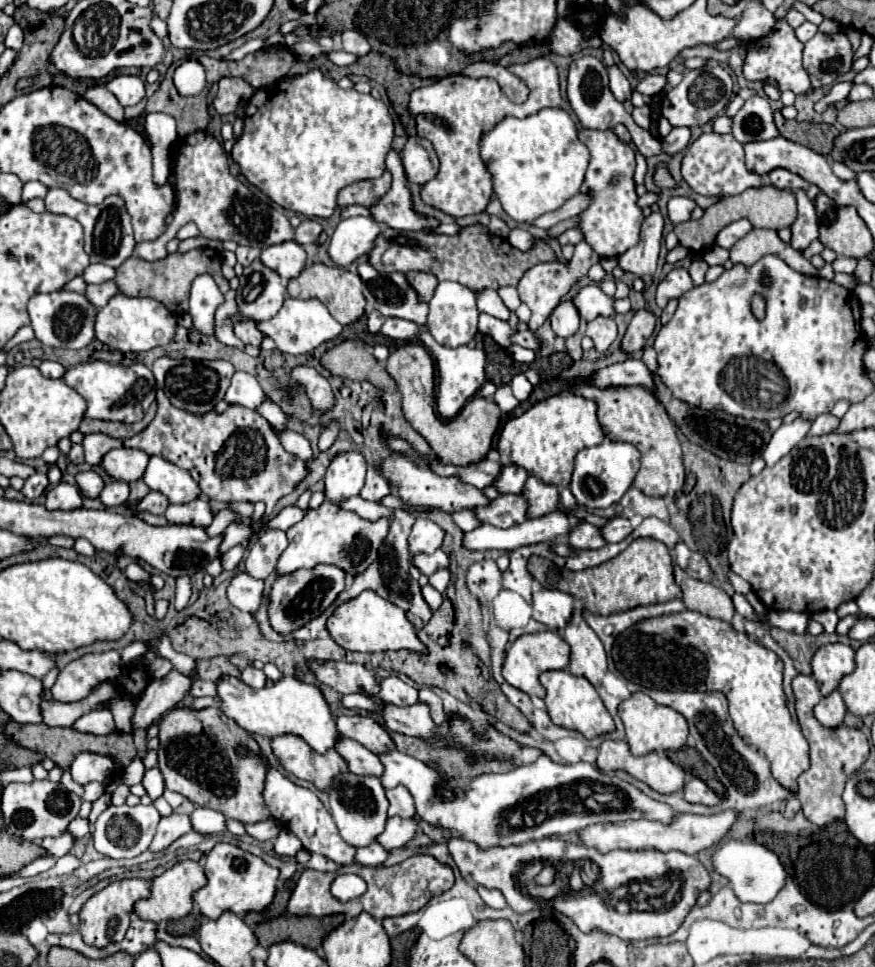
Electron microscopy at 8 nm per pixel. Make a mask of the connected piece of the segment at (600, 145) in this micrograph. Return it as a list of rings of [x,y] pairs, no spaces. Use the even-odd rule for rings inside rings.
[[[581,130],[579,140],[589,148],[591,162],[581,186],[581,194],[589,194],[589,206],[579,214],[579,232],[583,240],[601,256],[617,258],[639,242],[643,210],[637,206],[637,192],[633,182],[635,154],[629,144],[621,142],[613,130]]]

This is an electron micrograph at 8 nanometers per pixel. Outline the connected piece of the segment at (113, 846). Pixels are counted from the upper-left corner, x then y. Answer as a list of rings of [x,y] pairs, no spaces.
[[[109,806],[93,824],[93,840],[99,854],[121,860],[121,858],[135,858],[145,852],[155,836],[155,828],[159,824],[159,812],[155,806]]]

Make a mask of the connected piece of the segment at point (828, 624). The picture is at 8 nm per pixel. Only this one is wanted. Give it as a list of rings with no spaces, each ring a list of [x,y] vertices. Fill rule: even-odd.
[[[823,610],[821,612],[816,612],[814,616],[812,614],[812,618],[821,623],[824,627],[825,632],[827,633],[835,633],[836,625],[840,620],[837,613],[832,610]]]

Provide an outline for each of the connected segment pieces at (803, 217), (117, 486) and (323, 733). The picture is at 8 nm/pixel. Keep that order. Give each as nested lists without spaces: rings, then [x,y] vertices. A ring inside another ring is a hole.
[[[795,190],[793,194],[797,198],[798,216],[790,226],[790,230],[792,231],[790,245],[795,250],[801,252],[801,250],[805,250],[819,236],[817,212],[813,208],[813,202],[807,198],[805,190]]]
[[[113,480],[111,484],[107,484],[103,488],[99,498],[105,506],[121,506],[129,498],[129,484],[121,482],[121,480]]]
[[[221,676],[217,680],[217,696],[223,714],[235,720],[249,734],[263,734],[269,738],[281,734],[297,734],[317,752],[325,752],[327,748],[333,748],[337,742],[339,732],[335,726],[335,718],[327,702],[323,700],[319,688],[305,684],[293,676],[285,676],[261,690],[247,686],[235,676]]]

